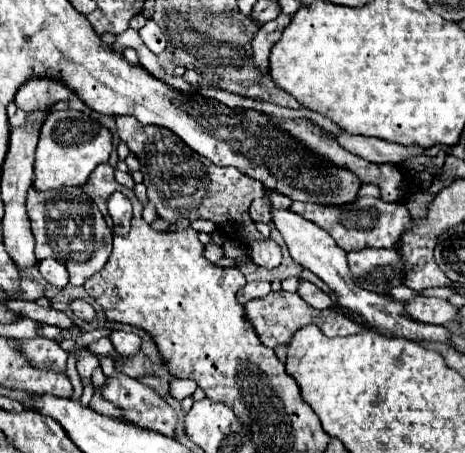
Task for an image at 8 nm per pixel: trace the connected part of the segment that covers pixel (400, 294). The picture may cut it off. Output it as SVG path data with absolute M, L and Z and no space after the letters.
M399 285L399 287L395 287L395 289L391 289L391 291L387 293L387 297L395 299L395 301L405 301L405 303L411 301L415 295L417 295L417 293L415 293L413 289L405 287L405 285Z

